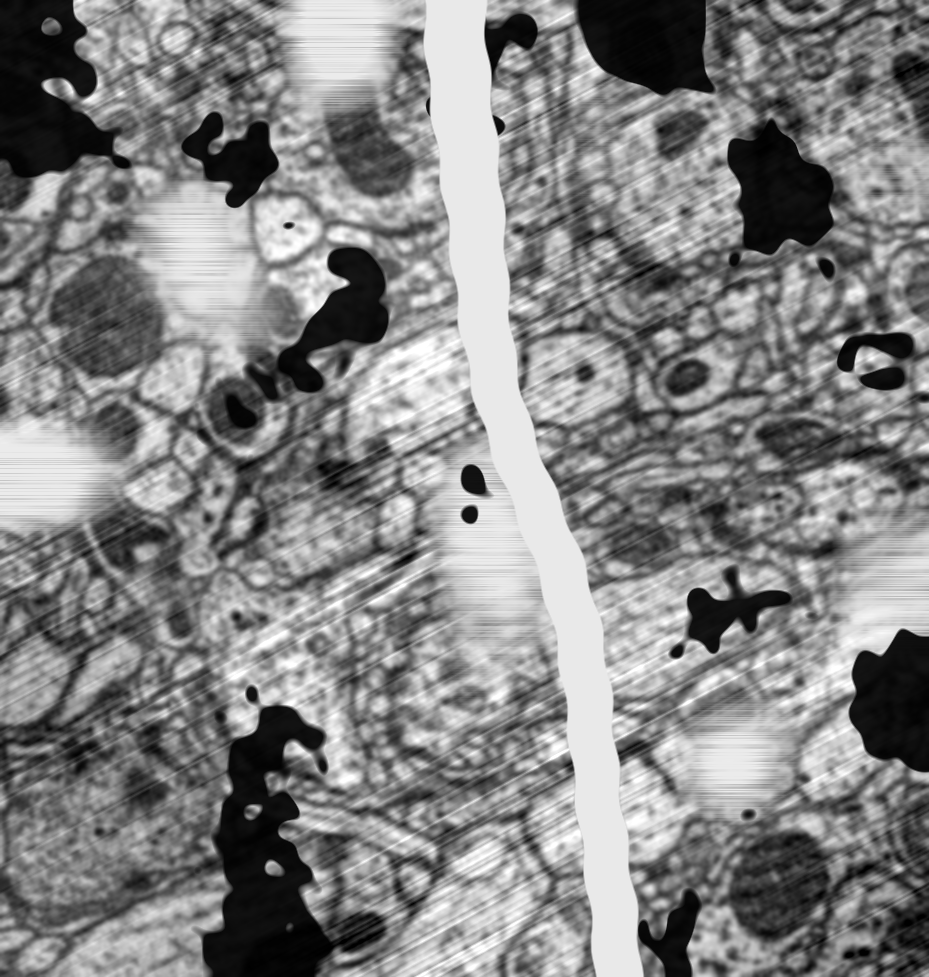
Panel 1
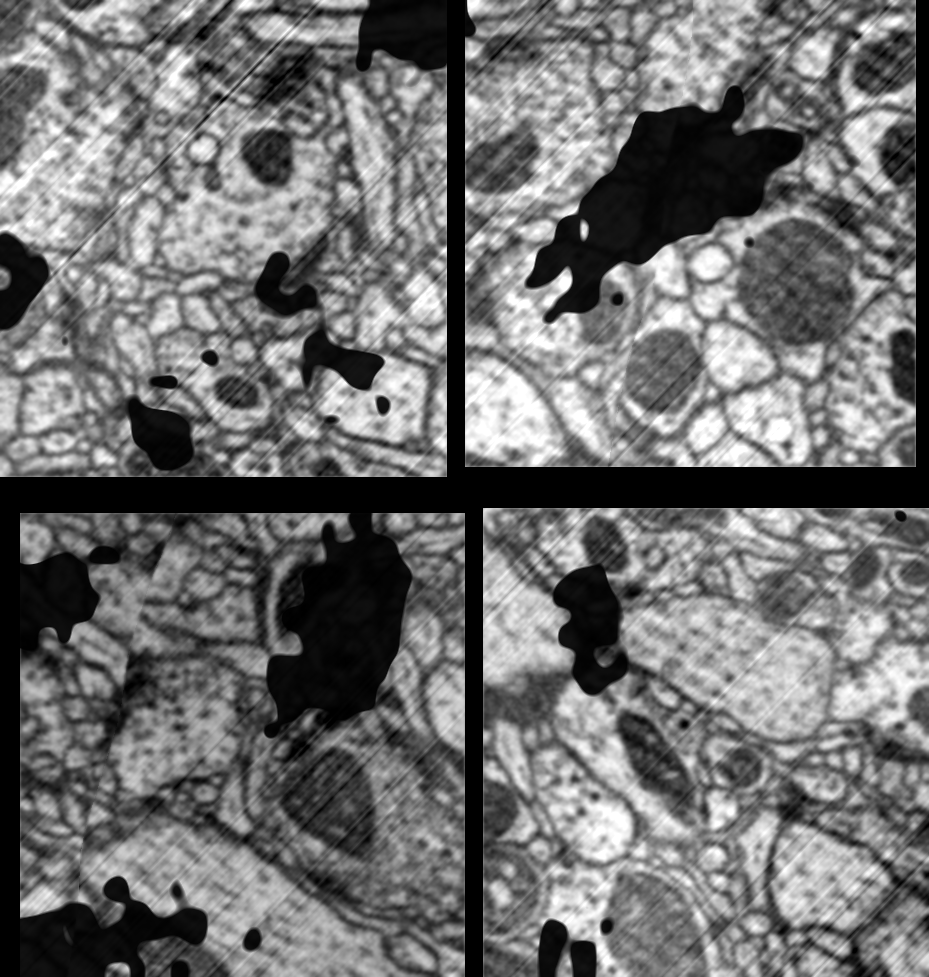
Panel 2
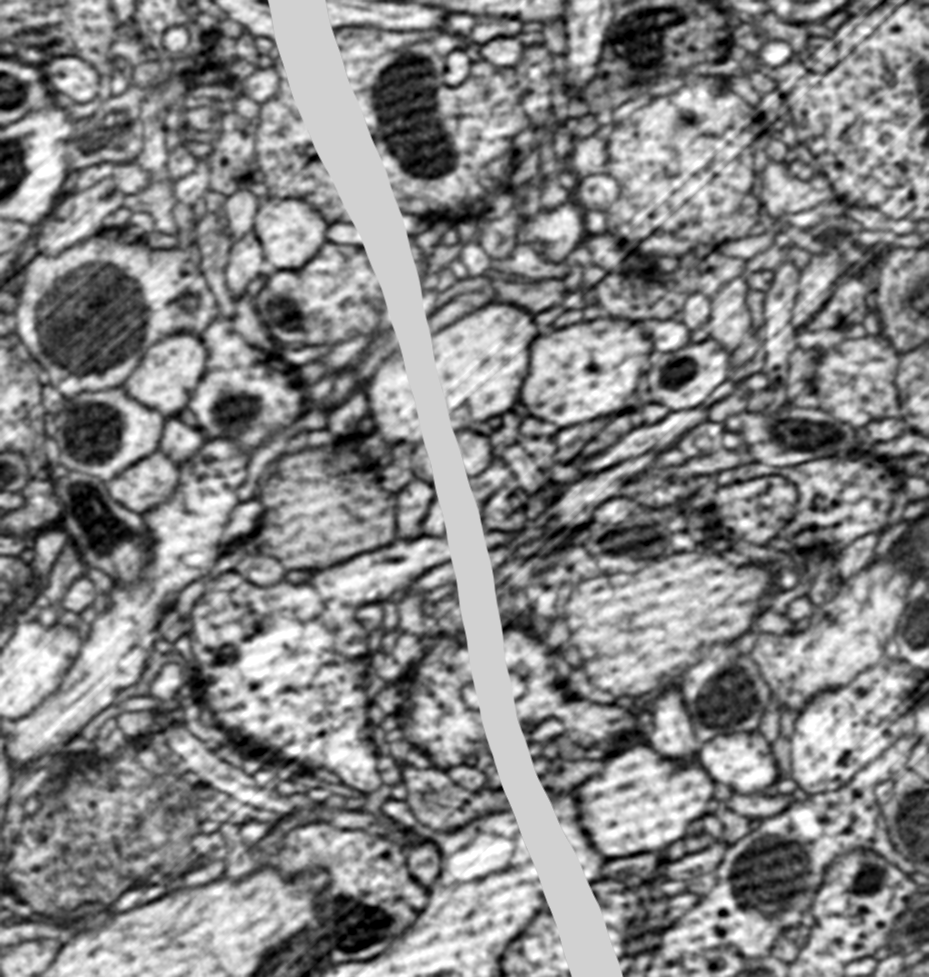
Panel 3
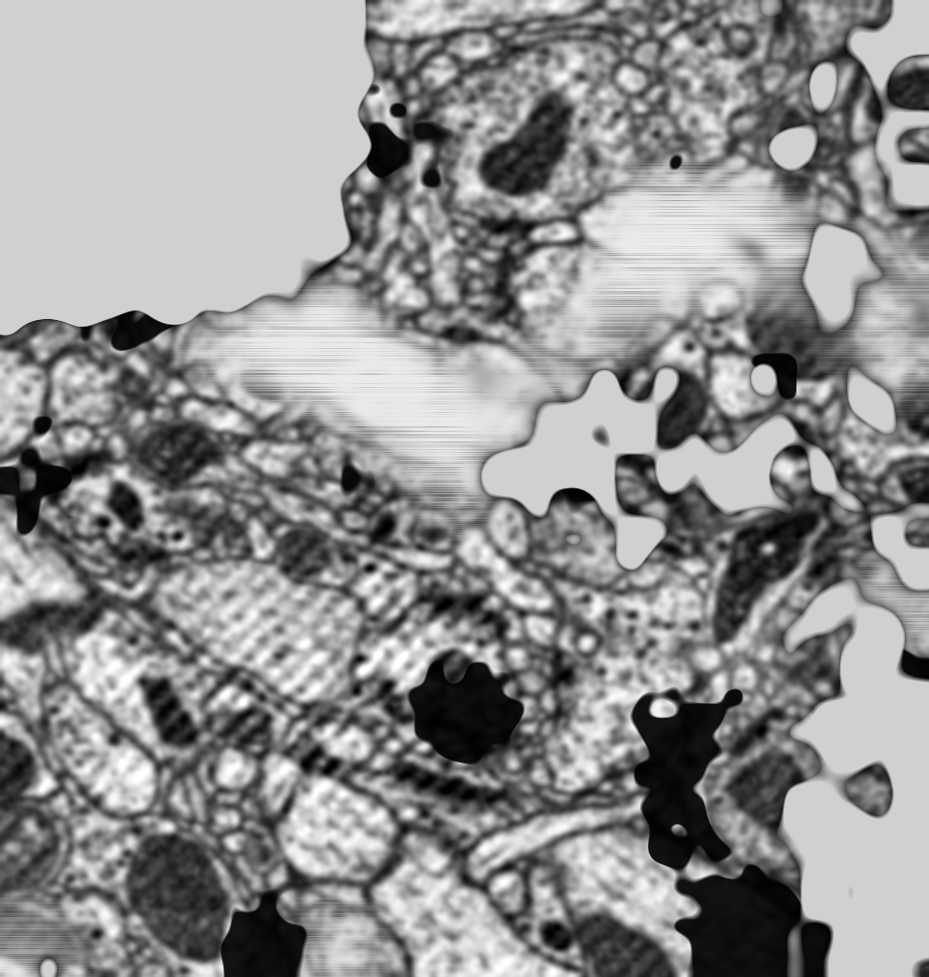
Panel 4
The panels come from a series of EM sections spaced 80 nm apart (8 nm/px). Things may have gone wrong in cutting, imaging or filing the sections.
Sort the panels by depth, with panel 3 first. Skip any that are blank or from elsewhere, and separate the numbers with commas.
3, 1, 4, 2

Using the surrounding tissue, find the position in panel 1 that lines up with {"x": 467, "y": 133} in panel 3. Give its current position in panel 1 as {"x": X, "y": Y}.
{"x": 413, "y": 145}

